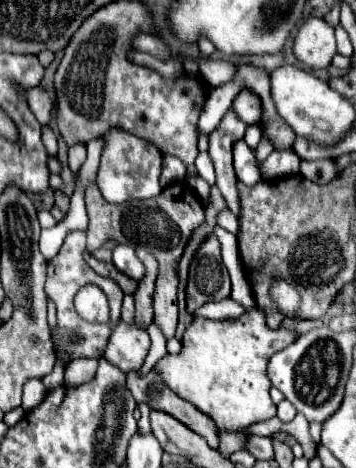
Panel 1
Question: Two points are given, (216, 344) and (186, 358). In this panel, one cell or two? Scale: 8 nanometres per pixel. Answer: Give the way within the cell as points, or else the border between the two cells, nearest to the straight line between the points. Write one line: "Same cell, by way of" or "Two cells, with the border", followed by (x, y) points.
Same cell, by way of (202, 356)

